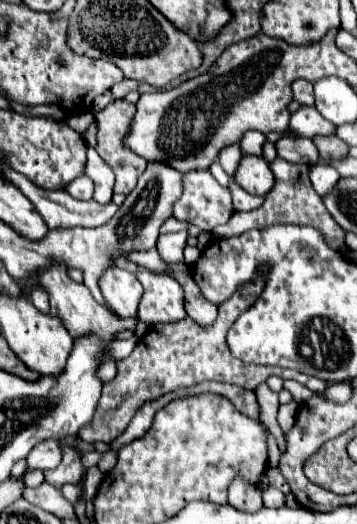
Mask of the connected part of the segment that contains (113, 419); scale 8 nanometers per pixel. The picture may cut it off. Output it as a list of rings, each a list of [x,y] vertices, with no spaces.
[[[261,279],[243,287],[239,293],[235,293],[231,299],[227,299],[225,303],[219,305],[219,315],[217,315],[215,323],[207,325],[207,327],[197,325],[191,319],[183,319],[177,323],[151,325],[147,329],[147,333],[137,341],[133,353],[129,357],[125,357],[123,361],[117,361],[117,375],[113,381],[107,381],[103,385],[103,395],[99,399],[99,405],[91,419],[91,425],[85,425],[79,431],[79,437],[87,443],[93,443],[93,441],[109,443],[127,429],[135,411],[145,401],[161,397],[161,395],[171,393],[181,387],[197,385],[201,381],[233,383],[233,385],[243,385],[243,389],[253,391],[257,385],[265,383],[267,377],[277,375],[281,379],[295,379],[295,381],[307,385],[311,391],[321,393],[327,387],[327,383],[317,377],[311,377],[311,375],[305,375],[305,373],[299,373],[293,369],[283,369],[283,367],[247,365],[247,363],[239,361],[237,357],[231,357],[231,351],[227,349],[227,341],[225,341],[227,331],[235,323],[235,319],[243,313],[243,309],[247,309],[257,299],[261,289],[263,289]]]

